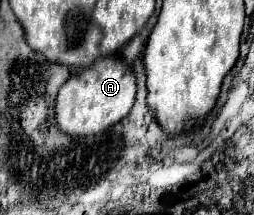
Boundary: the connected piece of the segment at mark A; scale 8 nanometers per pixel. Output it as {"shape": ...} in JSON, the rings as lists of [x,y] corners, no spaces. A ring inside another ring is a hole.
{"shape":[[[99,58],[95,66],[75,72],[59,90],[55,102],[55,122],[63,134],[93,136],[125,118],[135,100],[135,76],[119,58]]]}

